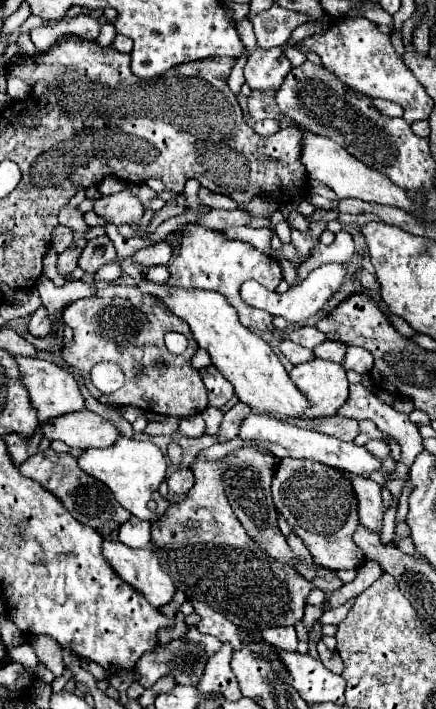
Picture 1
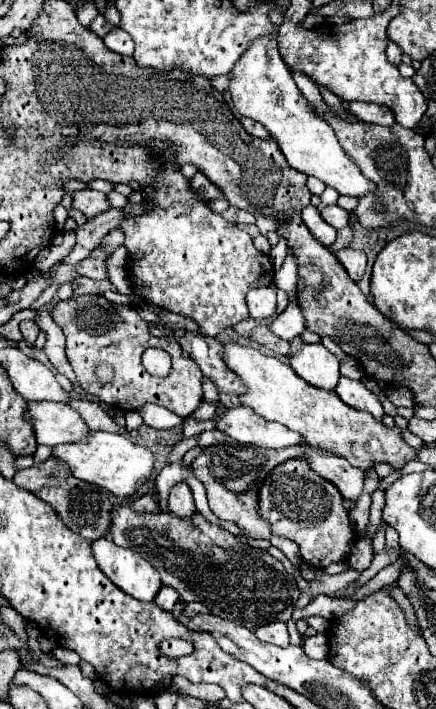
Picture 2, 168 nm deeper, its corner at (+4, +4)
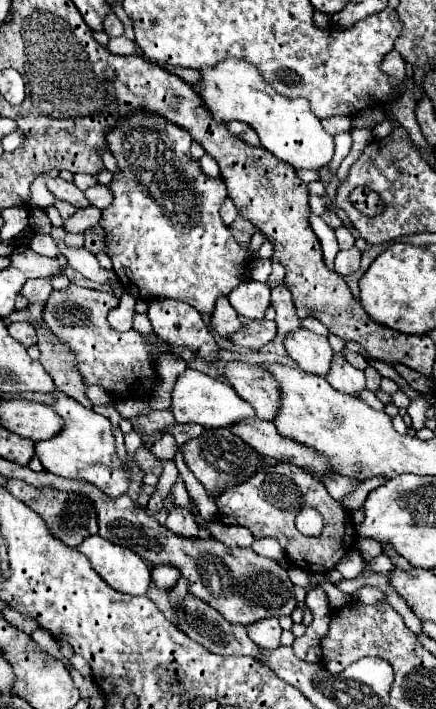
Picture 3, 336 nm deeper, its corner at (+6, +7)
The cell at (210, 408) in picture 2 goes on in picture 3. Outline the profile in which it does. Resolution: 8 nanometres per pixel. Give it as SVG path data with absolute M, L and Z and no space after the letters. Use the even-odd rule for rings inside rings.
M186 369L176 379L170 411L178 423L198 423L202 427L230 427L238 421L254 417L254 409L246 401L242 401L230 385L194 369Z

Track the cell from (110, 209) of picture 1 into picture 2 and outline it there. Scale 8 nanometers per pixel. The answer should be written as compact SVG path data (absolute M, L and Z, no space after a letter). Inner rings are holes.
M80 190L80 192L74 192L74 202L72 206L80 212L84 212L88 218L94 218L96 214L100 212L106 212L110 210L110 200L108 200L108 194L102 194L102 192L96 192L96 190Z

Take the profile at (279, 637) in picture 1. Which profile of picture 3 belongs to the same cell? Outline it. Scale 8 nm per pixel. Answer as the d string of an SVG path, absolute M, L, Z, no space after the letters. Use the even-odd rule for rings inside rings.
M276 617L250 623L246 629L248 629L248 637L256 645L260 645L262 649L276 649L280 645L280 633L282 633L282 629L280 629Z

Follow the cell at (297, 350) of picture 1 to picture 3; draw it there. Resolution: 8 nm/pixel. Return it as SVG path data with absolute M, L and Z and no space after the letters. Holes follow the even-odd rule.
M220 297L216 301L216 311L210 317L210 329L222 337L228 337L240 329L238 315L236 311L232 311L232 305L226 301L226 297Z

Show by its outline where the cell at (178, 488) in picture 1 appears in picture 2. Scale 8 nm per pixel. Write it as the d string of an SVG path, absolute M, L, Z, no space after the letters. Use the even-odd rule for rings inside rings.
M178 482L172 486L170 498L168 498L168 508L170 508L170 512L174 512L176 516L182 516L182 518L194 514L196 506L194 506L192 490L188 488L186 482Z

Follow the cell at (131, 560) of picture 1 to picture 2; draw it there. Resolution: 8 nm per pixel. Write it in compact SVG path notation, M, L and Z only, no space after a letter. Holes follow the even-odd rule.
M100 538L92 542L94 558L100 570L126 594L136 600L154 600L162 588L156 568L138 552L120 548L114 542Z

